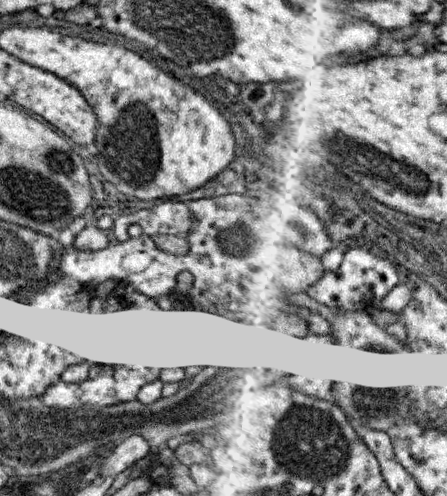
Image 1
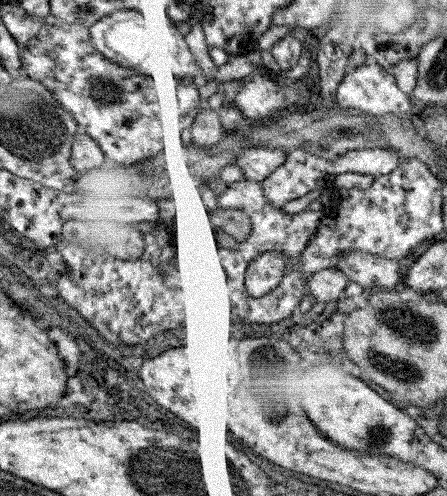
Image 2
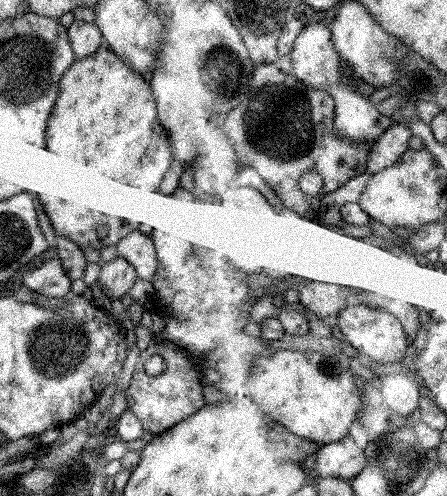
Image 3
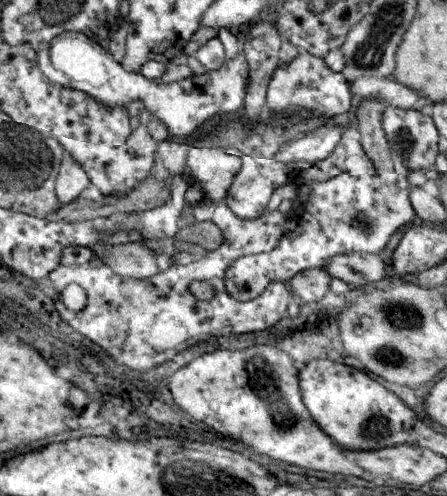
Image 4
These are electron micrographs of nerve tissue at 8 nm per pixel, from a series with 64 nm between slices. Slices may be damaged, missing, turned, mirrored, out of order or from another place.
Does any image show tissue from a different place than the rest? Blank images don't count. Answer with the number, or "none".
3

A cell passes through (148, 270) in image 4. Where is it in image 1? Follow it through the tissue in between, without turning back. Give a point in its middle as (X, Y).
(293, 268)

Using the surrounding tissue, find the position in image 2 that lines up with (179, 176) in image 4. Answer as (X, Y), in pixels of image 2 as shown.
(210, 162)

